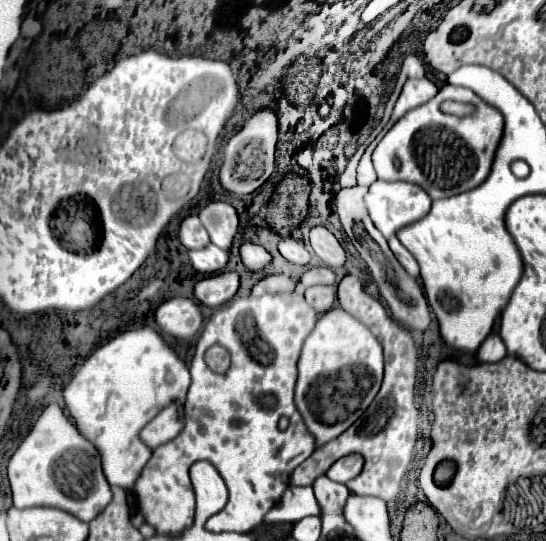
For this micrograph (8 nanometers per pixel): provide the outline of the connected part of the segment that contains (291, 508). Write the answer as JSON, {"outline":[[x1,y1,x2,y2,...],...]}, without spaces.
{"outline":[[288,487,282,499,264,515,264,523,296,523,308,515,320,517,318,501,314,499,312,487]]}

